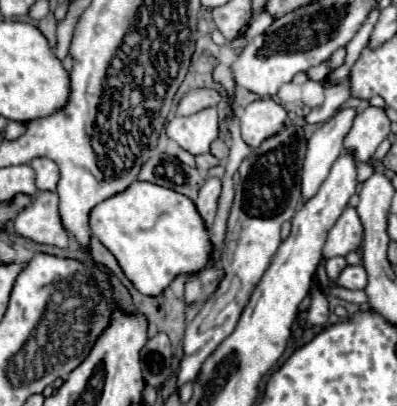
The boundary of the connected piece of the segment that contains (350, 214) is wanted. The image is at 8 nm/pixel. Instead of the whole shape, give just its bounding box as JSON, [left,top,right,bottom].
[323,207,363,259]

